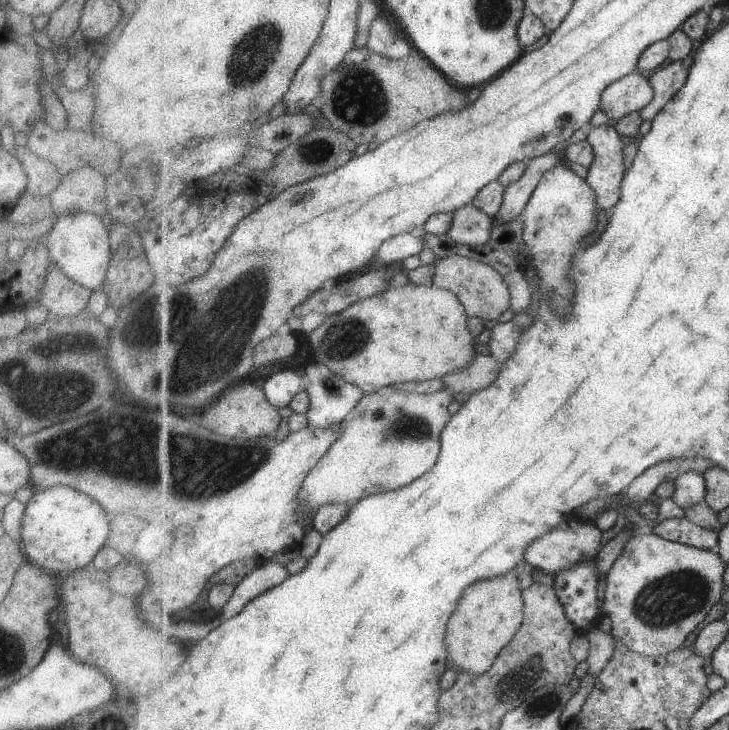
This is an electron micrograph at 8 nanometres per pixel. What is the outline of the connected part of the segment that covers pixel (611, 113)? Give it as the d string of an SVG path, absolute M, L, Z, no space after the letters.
M638 70L611 84L603 92L601 111L612 120L641 112L655 98L651 81Z

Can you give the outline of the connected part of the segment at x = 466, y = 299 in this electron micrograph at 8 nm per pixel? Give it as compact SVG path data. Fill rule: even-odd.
M453 255L440 258L435 263L435 275L431 286L454 292L465 304L469 317L477 316L484 321L497 320L512 306L510 288L505 284L504 276L491 265L469 257Z

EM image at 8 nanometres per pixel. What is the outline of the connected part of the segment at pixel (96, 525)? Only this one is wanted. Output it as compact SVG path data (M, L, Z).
M55 485L36 490L26 502L19 528L19 545L25 560L62 576L91 563L105 544L107 534L109 518L93 498L69 486Z

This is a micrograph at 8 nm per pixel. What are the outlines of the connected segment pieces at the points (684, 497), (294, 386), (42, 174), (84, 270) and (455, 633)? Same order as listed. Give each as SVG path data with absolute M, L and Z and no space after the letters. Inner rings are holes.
M697 472L679 473L674 481L675 492L671 500L681 509L691 508L705 500L707 496L706 478L704 474Z
M290 368L271 374L263 383L268 400L271 404L281 408L288 406L303 388L305 388L305 377Z
M14 146L14 157L20 162L27 178L28 193L35 198L45 198L59 186L61 172L47 160L37 158L25 146Z
M95 213L57 216L56 222L45 228L45 246L52 262L61 272L90 291L101 287L110 263L109 234Z
M519 569L511 570L503 578L485 580L467 590L467 596L459 606L459 612L455 612L455 616L451 618L445 636L449 660L457 670L471 672L474 676L487 672L506 644L514 639L525 614L524 590L515 578L518 571Z

